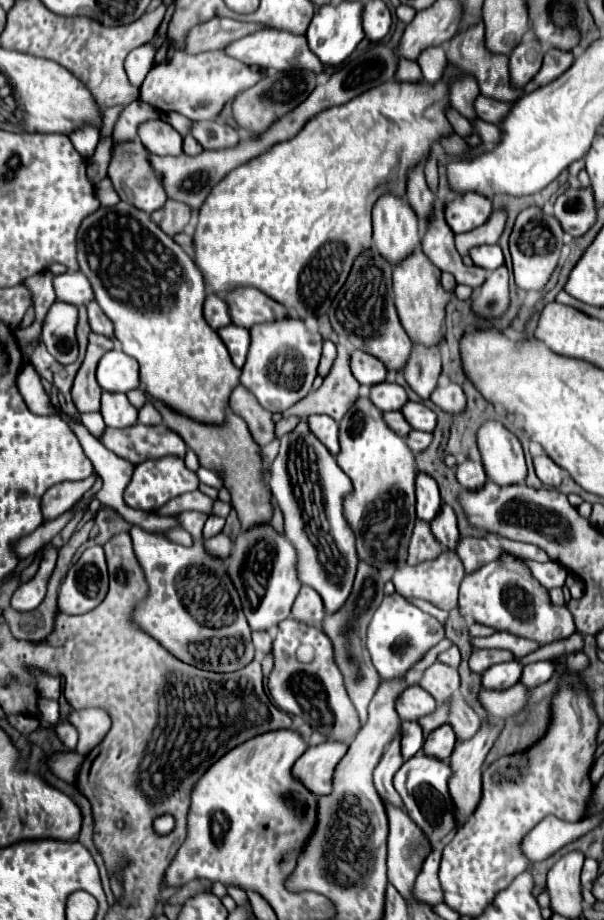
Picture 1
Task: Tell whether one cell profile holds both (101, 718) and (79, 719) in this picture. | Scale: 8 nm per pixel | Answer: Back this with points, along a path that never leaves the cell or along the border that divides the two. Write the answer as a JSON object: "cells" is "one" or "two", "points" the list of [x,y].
{"cells":"one","points":[[90,720]]}

